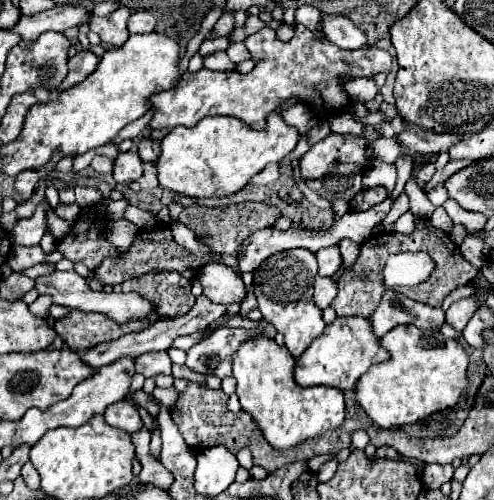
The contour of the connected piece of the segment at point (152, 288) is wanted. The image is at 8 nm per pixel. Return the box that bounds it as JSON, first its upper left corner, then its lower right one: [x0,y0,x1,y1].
[122,271,194,317]

